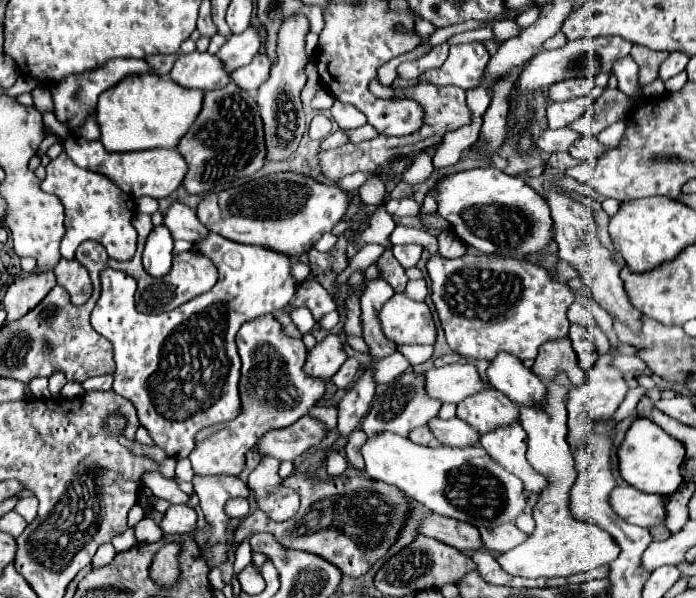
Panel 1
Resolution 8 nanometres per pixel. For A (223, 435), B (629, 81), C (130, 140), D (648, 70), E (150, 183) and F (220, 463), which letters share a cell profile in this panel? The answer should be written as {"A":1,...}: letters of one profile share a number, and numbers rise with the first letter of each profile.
{"A":1,"B":2,"C":3,"D":4,"E":5,"F":1}

